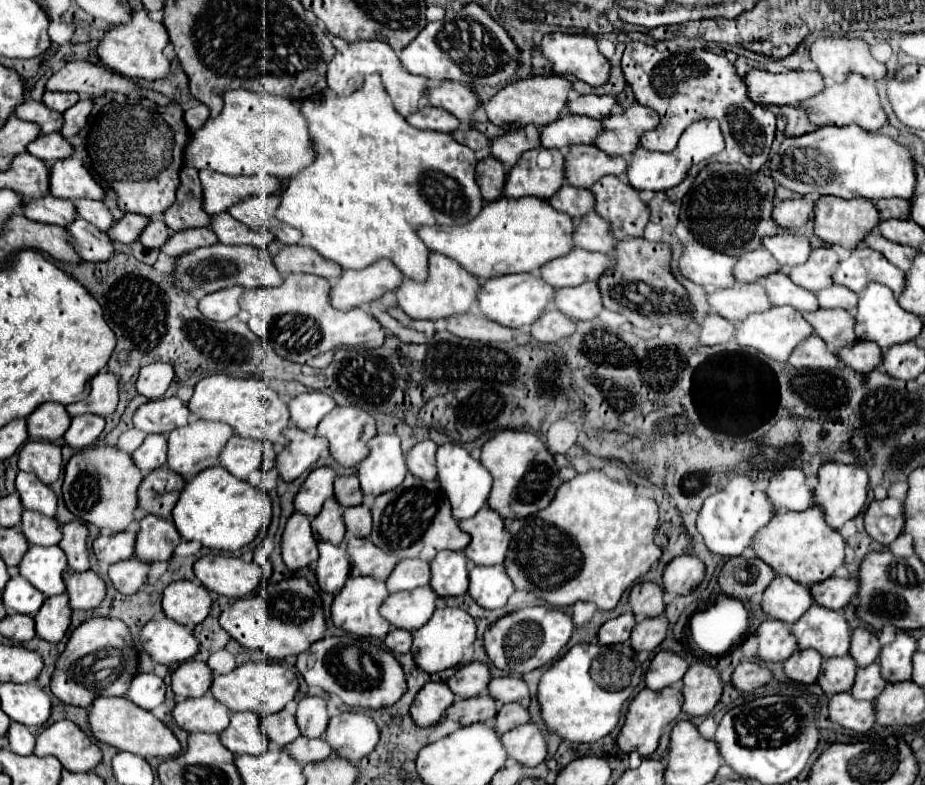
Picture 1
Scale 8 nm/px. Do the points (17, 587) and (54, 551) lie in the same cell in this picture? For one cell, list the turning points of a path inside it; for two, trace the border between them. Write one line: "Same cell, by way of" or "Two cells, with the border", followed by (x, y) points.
Two cells, with the border (17, 571), (33, 587), (36, 587), (37, 591), (43, 592), (44, 596), (47, 597)

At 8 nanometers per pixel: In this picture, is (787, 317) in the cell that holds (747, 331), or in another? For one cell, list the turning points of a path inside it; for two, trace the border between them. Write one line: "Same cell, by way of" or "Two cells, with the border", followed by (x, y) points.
Same cell, by way of (769, 331)

